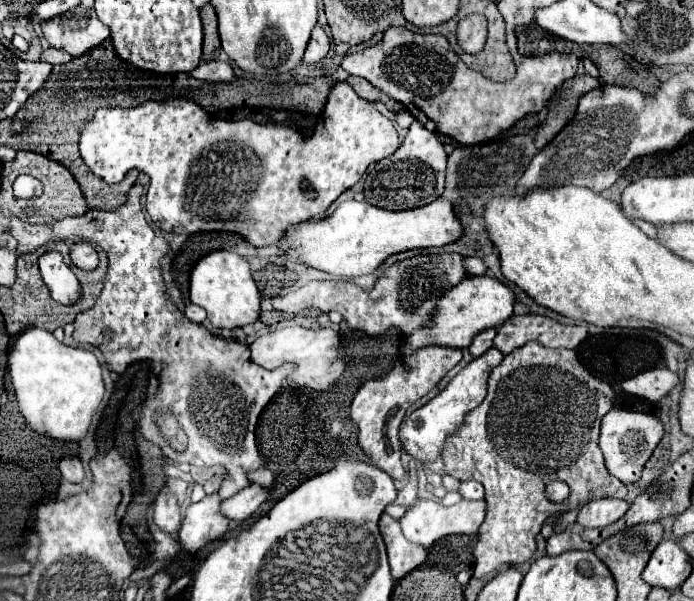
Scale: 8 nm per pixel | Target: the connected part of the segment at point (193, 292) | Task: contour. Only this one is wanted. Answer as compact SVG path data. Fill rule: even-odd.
M220 249L204 255L190 271L190 301L208 313L208 321L218 329L234 329L254 323L260 313L260 293L244 257Z

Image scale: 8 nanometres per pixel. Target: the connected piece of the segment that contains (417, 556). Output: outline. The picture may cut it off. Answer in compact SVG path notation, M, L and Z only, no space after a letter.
M388 513L380 517L378 529L388 549L388 559L390 559L390 569L394 579L402 579L404 575L408 575L410 571L414 571L418 565L426 561L426 547L410 543L402 535L400 523L392 519Z

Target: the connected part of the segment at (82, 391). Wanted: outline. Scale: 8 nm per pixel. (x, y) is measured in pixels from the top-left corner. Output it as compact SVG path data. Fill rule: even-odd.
M30 327L22 331L16 341L12 343L8 351L8 373L16 391L16 401L18 409L24 415L26 423L52 439L62 439L62 441L80 441L86 437L94 409L100 405L104 397L104 381L102 381L102 367L96 359L94 353L86 349L76 349L60 343L50 331Z

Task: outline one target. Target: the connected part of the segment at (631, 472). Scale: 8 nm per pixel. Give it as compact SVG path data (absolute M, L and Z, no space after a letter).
M610 409L604 415L600 429L600 447L606 459L606 469L626 485L636 483L640 479L644 463L660 443L662 435L664 435L664 427L658 417L648 413L626 411L626 409Z

